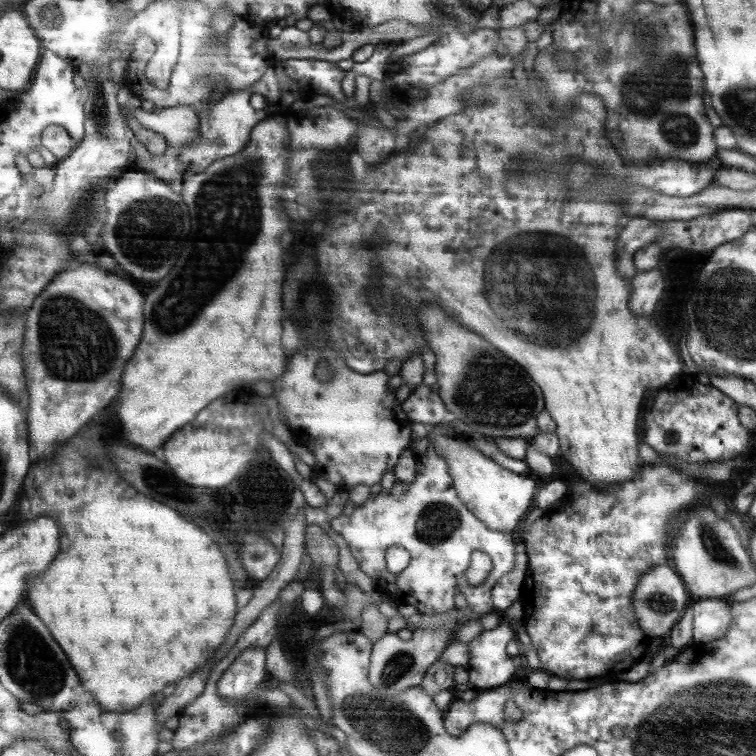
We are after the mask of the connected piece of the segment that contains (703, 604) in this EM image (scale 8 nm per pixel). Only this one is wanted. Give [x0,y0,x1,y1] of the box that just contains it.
[692,599,732,643]

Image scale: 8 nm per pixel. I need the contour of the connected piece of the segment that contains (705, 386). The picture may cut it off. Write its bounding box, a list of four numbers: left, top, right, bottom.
[644,374,753,465]

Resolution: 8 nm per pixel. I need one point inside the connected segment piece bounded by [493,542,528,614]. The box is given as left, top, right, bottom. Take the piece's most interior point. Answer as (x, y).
(508, 590)

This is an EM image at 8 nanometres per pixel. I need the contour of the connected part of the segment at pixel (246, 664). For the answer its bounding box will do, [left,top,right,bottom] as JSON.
[219,647,267,704]

